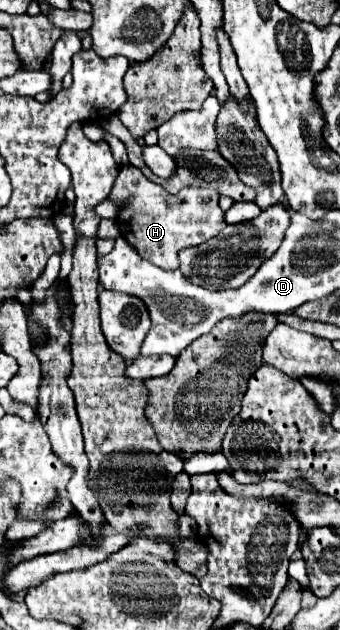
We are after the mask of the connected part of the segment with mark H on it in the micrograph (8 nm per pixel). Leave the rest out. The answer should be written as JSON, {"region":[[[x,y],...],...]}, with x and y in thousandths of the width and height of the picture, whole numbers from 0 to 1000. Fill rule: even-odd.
{"region":[[[368,263],[350,270],[321,317],[356,324],[344,352],[356,371],[374,371],[362,378],[391,387],[415,410],[450,416],[468,425],[526,425],[521,403],[532,394],[597,387],[668,359],[662,337],[644,330],[644,308],[632,302],[550,295],[521,308],[497,308],[479,295],[432,286],[397,263]]]}

